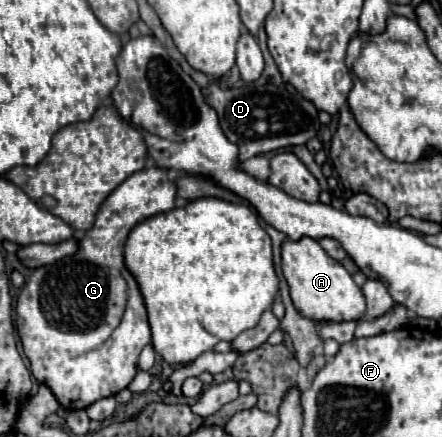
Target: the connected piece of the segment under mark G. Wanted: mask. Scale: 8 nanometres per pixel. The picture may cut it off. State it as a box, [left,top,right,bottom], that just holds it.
[16,167,176,409]

